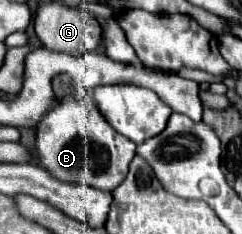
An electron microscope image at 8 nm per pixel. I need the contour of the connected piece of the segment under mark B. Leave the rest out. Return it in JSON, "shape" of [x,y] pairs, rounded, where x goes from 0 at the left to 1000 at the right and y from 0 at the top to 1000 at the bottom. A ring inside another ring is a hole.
{"shape":[[[384,406],[343,432],[302,415],[260,423],[227,466],[211,466],[153,534],[153,603],[136,679],[211,756],[269,782],[360,782],[417,816],[467,816],[525,748],[533,697],[558,671],[558,611],[525,585],[475,568],[426,491],[393,466]]]}

